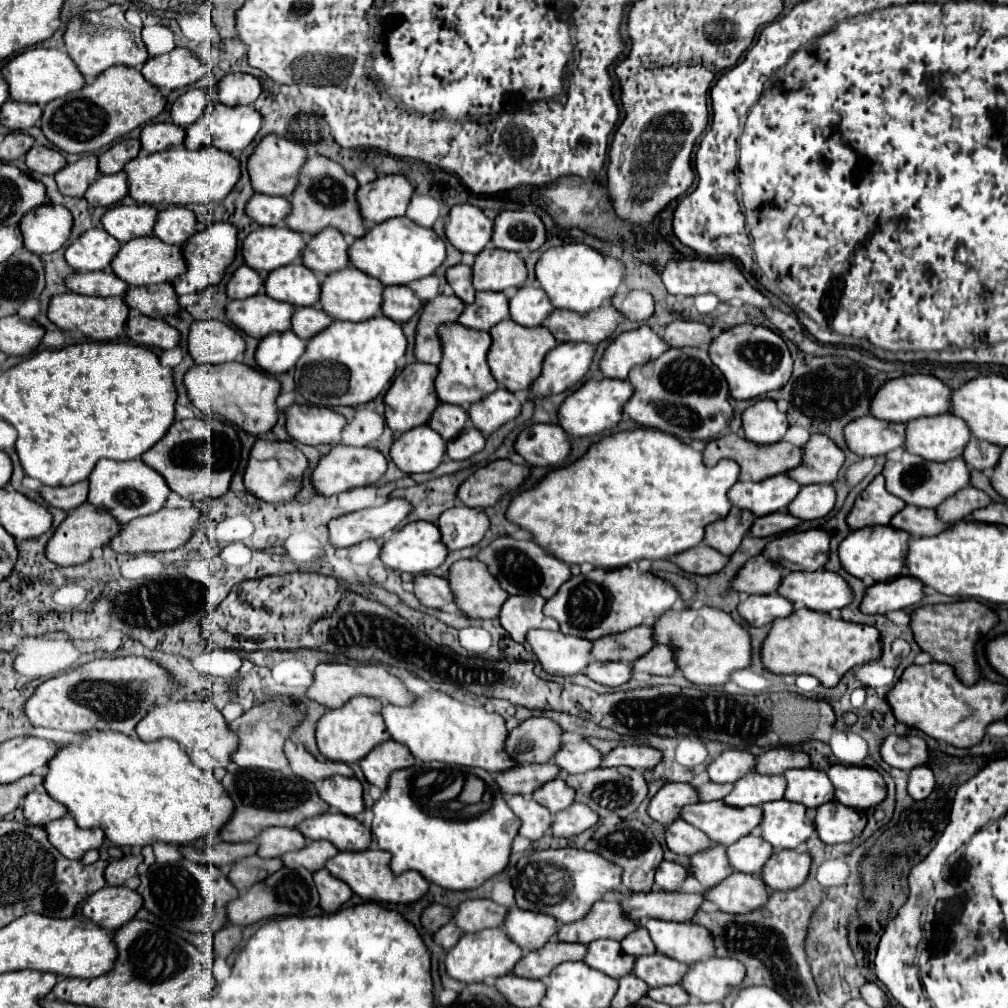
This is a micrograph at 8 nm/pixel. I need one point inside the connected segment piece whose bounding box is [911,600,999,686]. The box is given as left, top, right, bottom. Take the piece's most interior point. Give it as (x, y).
(949, 632)

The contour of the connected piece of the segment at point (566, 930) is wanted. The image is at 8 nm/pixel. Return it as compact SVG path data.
M599 900L591 906L585 918L571 924L561 924L557 930L557 940L579 944L589 944L597 938L621 940L625 938L625 932L633 932L633 928L637 926L621 916L621 908L617 908L617 902Z

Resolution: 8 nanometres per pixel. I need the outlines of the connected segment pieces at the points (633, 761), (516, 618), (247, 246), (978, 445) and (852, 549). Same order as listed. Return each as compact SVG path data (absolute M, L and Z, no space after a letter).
M617 746L603 756L601 768L629 766L629 768L653 768L661 760L661 752L651 746Z
M539 594L509 596L499 614L501 626L519 644L527 644L529 630L559 630L559 624L543 614L545 602Z
M261 226L243 242L245 264L261 274L301 262L305 238L287 226Z
M971 440L963 452L963 458L975 470L993 470L1001 458L1001 448L985 440Z
M877 526L877 528L861 528L853 530L839 544L839 560L843 568L865 582L887 582L905 572L905 562L909 554L911 534L893 526Z

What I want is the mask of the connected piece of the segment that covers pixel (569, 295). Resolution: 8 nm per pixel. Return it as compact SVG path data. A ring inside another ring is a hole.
M567 244L549 248L539 258L535 276L555 308L567 308L581 316L587 316L591 310L603 304L611 304L613 296L619 292L619 286L625 280L625 264L623 260L601 254L587 244Z

